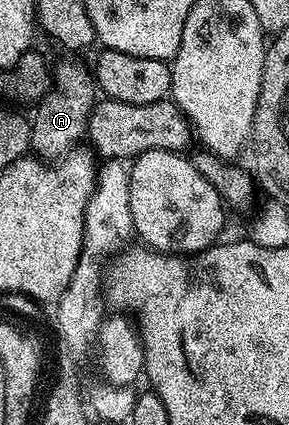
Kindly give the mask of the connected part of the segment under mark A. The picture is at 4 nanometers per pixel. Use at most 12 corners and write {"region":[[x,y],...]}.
{"region":[[66,59],[33,108],[30,151],[57,161],[87,138],[91,68]]}

